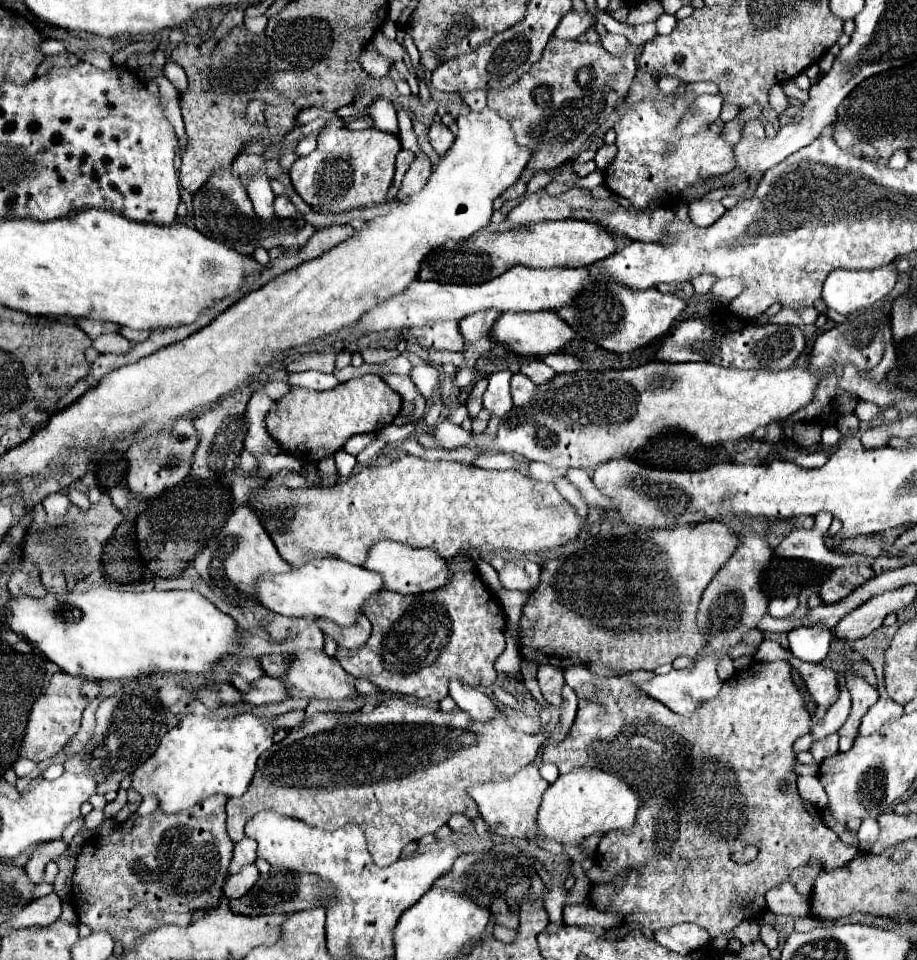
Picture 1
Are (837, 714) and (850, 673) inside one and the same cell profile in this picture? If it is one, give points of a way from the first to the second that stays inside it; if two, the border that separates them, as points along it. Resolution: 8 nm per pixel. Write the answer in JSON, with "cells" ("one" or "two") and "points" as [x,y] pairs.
{"cells":"two","points":[[838,732],[841,729],[841,726],[843,726],[843,724],[847,721],[851,709],[851,697],[849,691],[847,690],[846,680],[843,674]]}

